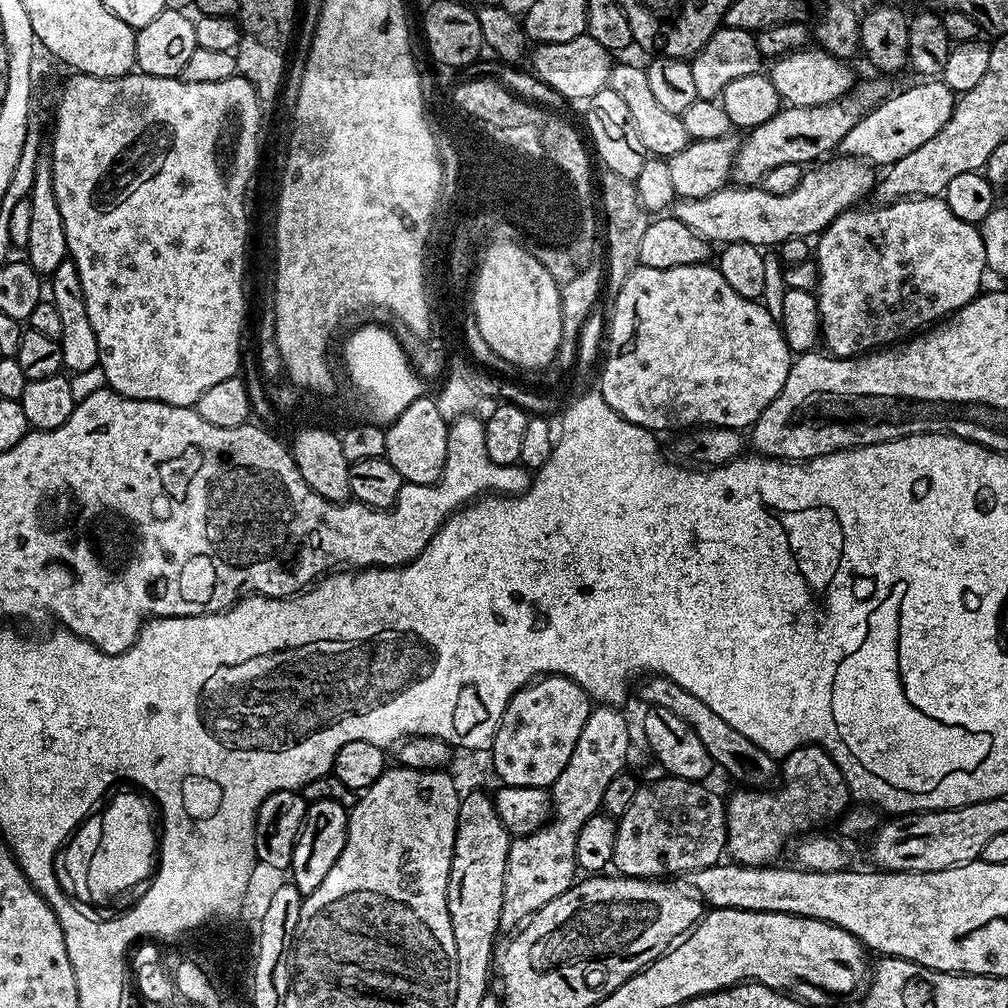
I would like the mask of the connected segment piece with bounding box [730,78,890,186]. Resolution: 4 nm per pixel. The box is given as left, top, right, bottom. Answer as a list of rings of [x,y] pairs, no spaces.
[[[861,79],[851,92],[826,106],[781,107],[780,111],[774,114],[774,118],[770,118],[770,122],[762,122],[762,126],[751,129],[745,135],[748,137],[739,141],[732,163],[731,183],[736,186],[756,186],[763,181],[764,175],[774,170],[774,166],[808,166],[835,153],[842,138],[846,138],[846,134],[850,134],[850,130],[858,126],[860,119],[871,108],[877,108],[882,101],[888,99],[890,89],[884,81],[887,79],[876,79],[880,80]]]

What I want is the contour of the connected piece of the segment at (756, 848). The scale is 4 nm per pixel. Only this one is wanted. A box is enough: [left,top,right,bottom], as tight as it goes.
[726,744,850,868]

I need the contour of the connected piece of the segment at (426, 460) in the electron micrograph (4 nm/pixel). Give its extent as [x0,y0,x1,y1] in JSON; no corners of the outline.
[384,394,449,484]

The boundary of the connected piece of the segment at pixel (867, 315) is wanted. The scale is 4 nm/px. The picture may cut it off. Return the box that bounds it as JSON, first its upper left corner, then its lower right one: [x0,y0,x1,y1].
[814,196,986,358]

